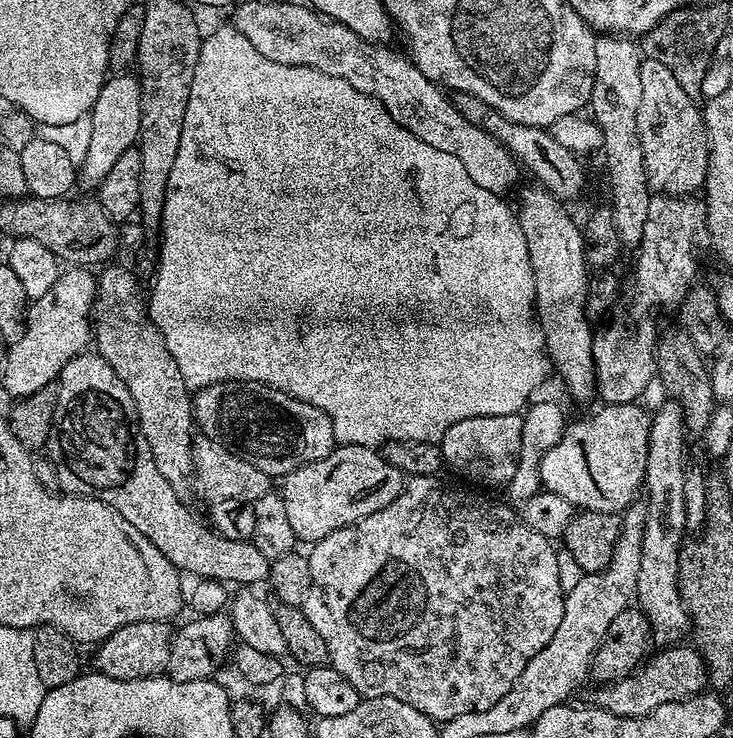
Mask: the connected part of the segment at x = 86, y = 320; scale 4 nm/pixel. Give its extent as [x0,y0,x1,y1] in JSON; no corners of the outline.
[4,266,97,398]

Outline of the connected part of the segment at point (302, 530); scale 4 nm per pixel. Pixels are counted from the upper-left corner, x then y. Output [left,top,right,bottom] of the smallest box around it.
[282,444,406,542]

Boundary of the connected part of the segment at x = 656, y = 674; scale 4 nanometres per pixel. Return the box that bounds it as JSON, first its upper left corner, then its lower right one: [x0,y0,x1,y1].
[591,646,708,716]

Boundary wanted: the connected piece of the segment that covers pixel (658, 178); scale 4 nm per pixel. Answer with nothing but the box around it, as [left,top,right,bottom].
[638,59,708,196]

